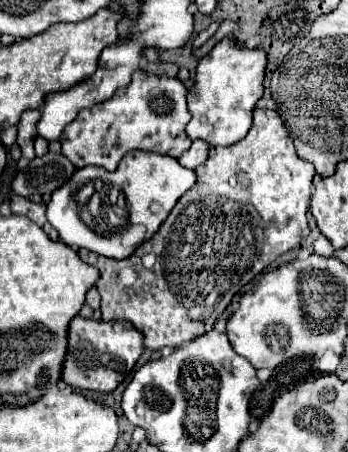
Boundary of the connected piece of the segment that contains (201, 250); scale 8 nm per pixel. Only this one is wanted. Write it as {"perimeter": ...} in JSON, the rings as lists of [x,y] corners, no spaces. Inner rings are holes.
{"perimeter":[[[256,107],[254,123],[248,135],[230,147],[210,147],[208,159],[196,167],[196,185],[178,199],[168,219],[160,225],[160,231],[156,231],[156,235],[134,255],[116,261],[86,249],[78,251],[88,265],[94,265],[100,271],[96,287],[102,297],[102,319],[130,321],[144,335],[144,345],[152,351],[164,347],[184,347],[188,341],[206,333],[206,325],[214,325],[214,321],[230,305],[232,297],[246,283],[270,267],[280,255],[298,247],[310,233],[306,213],[312,197],[314,173],[314,165],[296,155],[292,137],[284,129],[280,115],[274,109]],[[146,251],[156,253],[156,265],[152,269],[142,267],[140,255]],[[124,269],[132,269],[136,273],[136,281],[130,287],[120,281],[120,271]]]}

